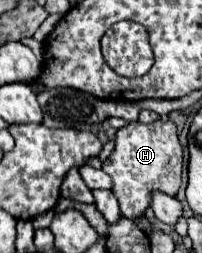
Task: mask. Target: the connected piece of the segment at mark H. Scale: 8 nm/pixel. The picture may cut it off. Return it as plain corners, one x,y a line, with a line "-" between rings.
155,120
151,124
129,122
129,126
117,130
115,150
109,160
103,162
103,170
113,178
113,194
119,200
121,214
135,220
143,218
155,190
165,192
167,196
176,196
181,184
181,164
183,150
176,125

